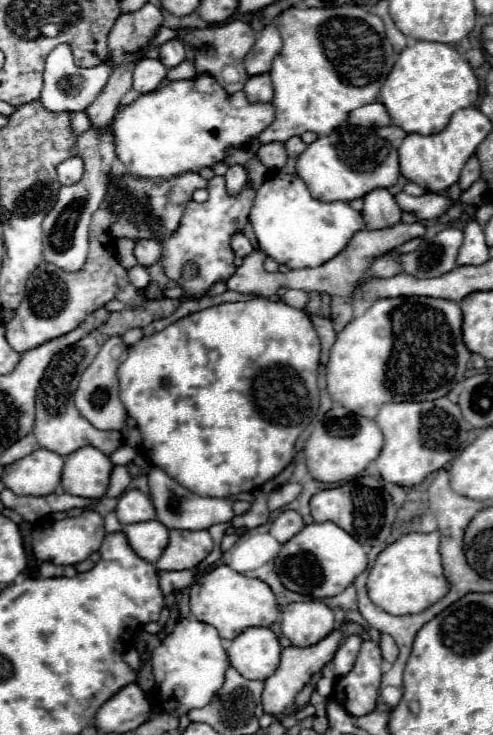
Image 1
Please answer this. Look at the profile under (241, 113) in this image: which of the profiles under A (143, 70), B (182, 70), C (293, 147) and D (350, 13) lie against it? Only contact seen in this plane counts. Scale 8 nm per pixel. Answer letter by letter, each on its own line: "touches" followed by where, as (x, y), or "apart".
A: touches (149, 91)
B: touches (184, 79)
C: apart
D: touches (272, 120)

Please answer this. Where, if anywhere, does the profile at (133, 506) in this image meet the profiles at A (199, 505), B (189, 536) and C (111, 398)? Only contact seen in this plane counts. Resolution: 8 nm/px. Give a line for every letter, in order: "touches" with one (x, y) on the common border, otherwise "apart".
A: touches (153, 506)
B: apart
C: apart

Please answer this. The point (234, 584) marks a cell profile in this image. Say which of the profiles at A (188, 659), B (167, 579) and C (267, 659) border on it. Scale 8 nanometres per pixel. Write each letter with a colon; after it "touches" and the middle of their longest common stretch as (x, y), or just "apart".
A: touches (210, 625)
B: touches (192, 582)
C: touches (245, 629)

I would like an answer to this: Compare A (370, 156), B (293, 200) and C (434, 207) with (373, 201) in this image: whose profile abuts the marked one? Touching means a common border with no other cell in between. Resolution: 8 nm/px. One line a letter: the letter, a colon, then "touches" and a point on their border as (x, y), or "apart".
A: touches (372, 190)
B: touches (363, 220)
C: touches (397, 203)

